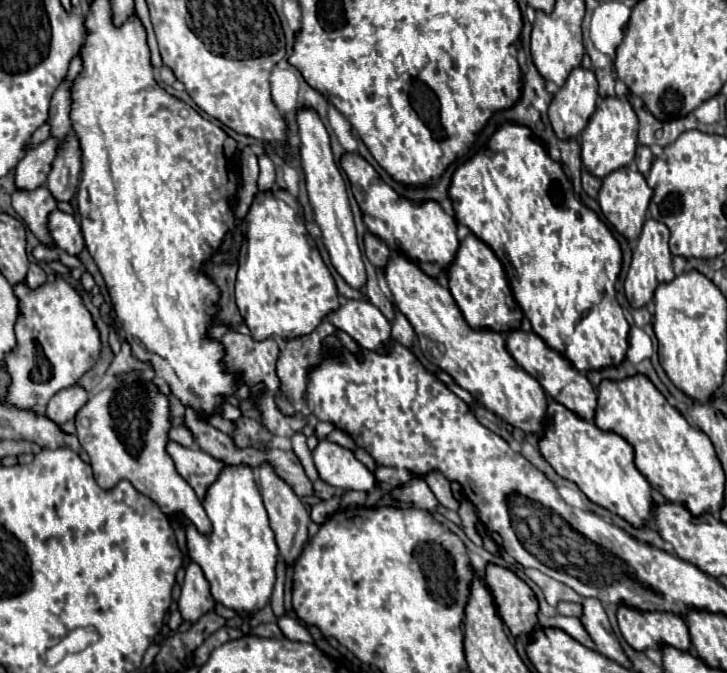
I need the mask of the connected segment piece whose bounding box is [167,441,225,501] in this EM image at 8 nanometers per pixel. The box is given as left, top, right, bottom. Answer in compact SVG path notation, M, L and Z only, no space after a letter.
M167 441L167 453L175 463L177 473L193 487L195 495L203 501L211 481L223 471L223 461L207 455L197 447L183 447L175 441Z

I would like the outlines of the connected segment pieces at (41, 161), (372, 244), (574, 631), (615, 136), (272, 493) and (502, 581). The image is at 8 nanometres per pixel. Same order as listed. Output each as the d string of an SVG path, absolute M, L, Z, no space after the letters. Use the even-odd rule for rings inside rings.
M49 137L39 147L25 153L25 157L15 167L15 185L21 191L33 191L43 187L51 171L51 163L57 155L57 141Z
M369 231L365 233L363 243L365 243L365 255L367 255L367 259L373 265L377 265L379 269L383 269L387 265L389 255L391 255L391 249L387 247L387 243L383 239L375 237L375 233L369 233Z
M539 615L539 625L541 627L559 627L563 629L565 633L569 633L573 639L577 639L581 645L589 647L589 649L595 649L595 643L591 641L589 633L583 629L583 623L577 619L577 617L563 617L563 615L557 615L557 617L543 617Z
M605 97L581 133L581 163L583 163L583 167L593 177L603 179L603 177L607 177L607 173L627 167L635 159L635 149L637 149L637 115L635 115L635 111L631 109L629 101L619 101L617 97Z
M261 465L259 467L259 475L257 475L257 481L261 485L261 495L263 495L263 503L265 503L265 509L269 513L269 523L271 523L271 529L277 537L277 545L279 545L279 555L281 559L285 561L285 565L293 565L301 553L303 553L303 545L309 537L307 533L307 525L311 521L309 513L305 511L303 503L299 501L299 497L295 495L295 491L275 475L273 467L271 465Z
M487 563L485 585L493 595L499 617L509 627L511 635L529 635L537 625L537 599L531 587L521 581L509 567Z

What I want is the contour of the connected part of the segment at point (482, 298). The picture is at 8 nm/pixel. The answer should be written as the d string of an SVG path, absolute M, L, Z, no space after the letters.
M469 233L461 241L453 263L445 269L445 273L449 279L449 291L457 307L461 309L465 321L473 329L493 329L499 333L507 333L521 325L523 313L513 299L505 269L501 261L495 257L495 253L491 251L491 247L483 243L479 237Z

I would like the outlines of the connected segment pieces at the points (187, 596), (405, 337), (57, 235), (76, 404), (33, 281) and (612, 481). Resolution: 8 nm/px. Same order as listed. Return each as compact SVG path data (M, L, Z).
M191 563L185 571L185 581L179 597L179 611L185 621L195 623L203 613L209 613L215 607L215 601L209 591L209 581L205 579L201 567Z
M395 311L395 321L391 325L391 337L395 341L399 341L401 345L405 345L405 347L411 347L413 345L413 339L415 339L415 333L413 333L411 323L399 311Z
M55 209L49 215L49 231L51 231L55 245L69 255L77 257L85 249L81 227L73 215L67 215L67 213Z
M71 385L71 387L55 393L55 397L51 397L45 415L49 419L53 419L55 423L63 425L75 417L75 413L87 403L87 399L89 399L89 393L83 387Z
M31 263L31 267L29 267L29 273L27 273L27 287L29 289L37 289L39 285L43 285L47 281L47 277L45 277L45 271L37 265L37 263Z
M549 401L547 417L543 421L543 435L537 447L545 461L565 479L579 485L579 489L597 505L607 507L635 527L647 523L653 511L653 495L647 479L633 463L633 447L617 433L601 431L595 423L577 417L565 405Z

